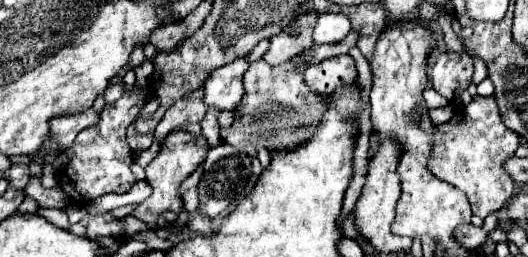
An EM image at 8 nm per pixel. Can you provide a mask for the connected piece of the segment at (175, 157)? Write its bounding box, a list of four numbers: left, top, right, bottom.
[136,134,208,222]

